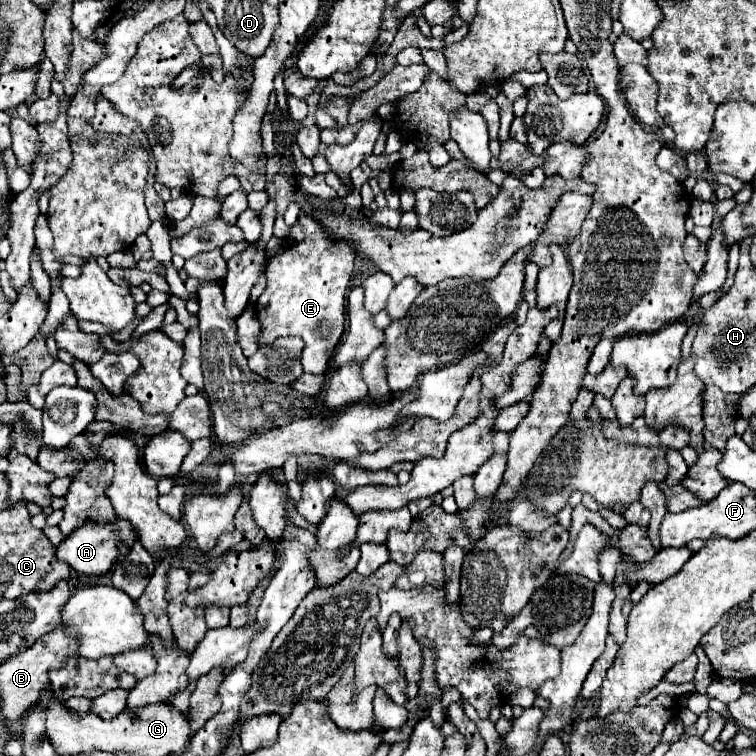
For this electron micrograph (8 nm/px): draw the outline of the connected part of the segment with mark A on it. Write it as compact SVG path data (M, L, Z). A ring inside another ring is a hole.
M119 519L119 523L115 525L97 525L97 523L85 523L83 527L75 529L75 533L71 533L55 551L55 557L63 563L67 563L77 575L87 575L87 577L99 577L105 575L111 565L115 563L115 559L123 553L127 553L127 549L131 547L131 541L137 537L135 529L131 527L131 523Z

